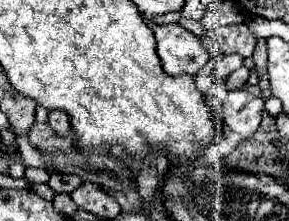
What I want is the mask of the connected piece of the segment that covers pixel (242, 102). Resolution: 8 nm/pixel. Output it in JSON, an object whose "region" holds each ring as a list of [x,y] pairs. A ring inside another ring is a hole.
{"region":[[[235,89],[229,91],[229,95],[223,101],[223,123],[239,133],[243,139],[249,139],[259,123],[263,113],[263,99],[255,97],[247,89]]]}

